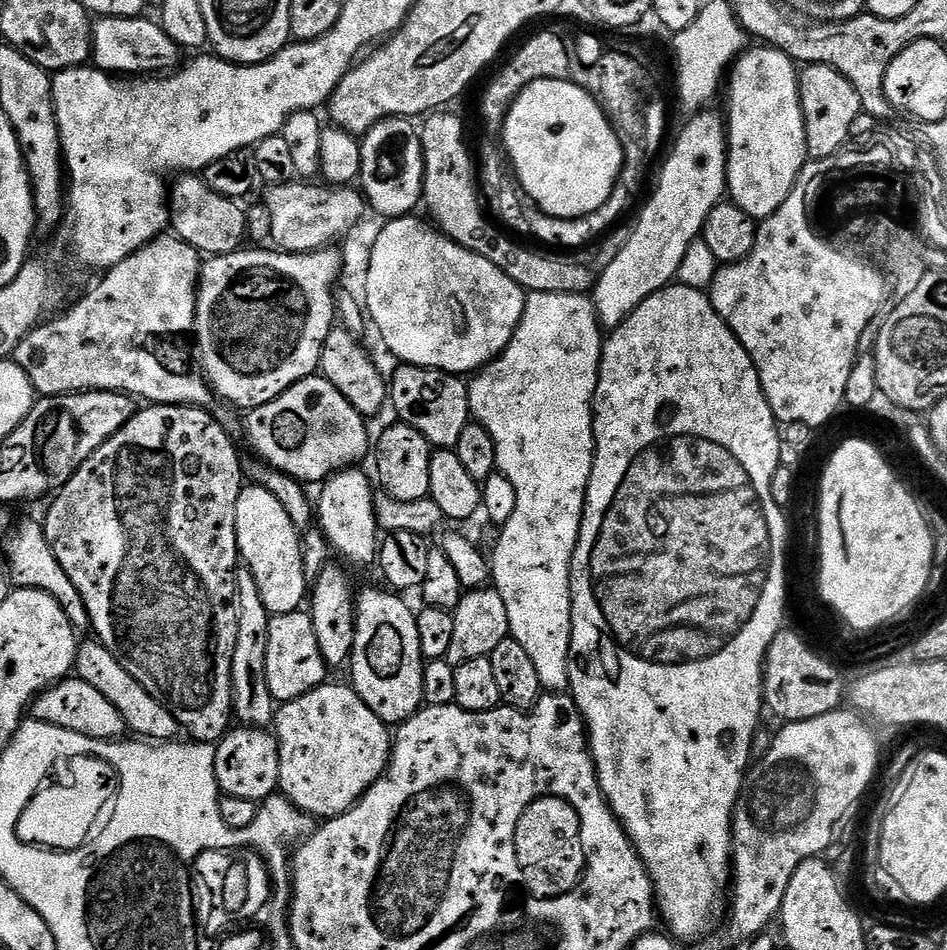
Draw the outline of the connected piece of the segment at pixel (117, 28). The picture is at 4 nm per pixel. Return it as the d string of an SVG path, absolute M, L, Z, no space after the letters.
M105 16L92 26L91 59L109 74L164 74L181 63L182 49L171 40L155 19Z

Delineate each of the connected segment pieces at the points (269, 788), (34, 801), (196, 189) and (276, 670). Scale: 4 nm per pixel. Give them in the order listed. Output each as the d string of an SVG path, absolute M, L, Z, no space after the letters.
M236 726L215 745L210 767L215 787L221 788L224 796L263 802L277 791L280 782L280 745L271 731Z
M96 756L61 758L56 762L53 773L58 785L35 793L16 821L18 842L22 846L30 846L39 855L49 855L52 851L77 852L82 845L102 834L104 827L96 822L103 810L105 813L115 801L119 788L114 768Z
M184 174L170 188L170 228L179 239L205 257L225 256L237 251L246 240L246 212L237 201L210 190L196 174Z
M307 611L274 616L268 622L266 638L266 682L273 701L287 702L325 683L326 665L314 638L314 626Z

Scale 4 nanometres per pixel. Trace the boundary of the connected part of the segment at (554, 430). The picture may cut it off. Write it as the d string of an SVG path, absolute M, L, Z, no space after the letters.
M545 292L527 293L524 301L524 313L505 346L504 351L490 364L485 364L467 381L468 411L471 419L490 434L496 451L496 467L506 478L510 478L510 486L514 486L514 510L510 518L499 529L500 537L496 540L496 549L490 552L490 584L496 593L506 602L506 618L511 639L526 650L527 656L534 662L534 670L538 672L541 689L552 694L560 694L568 687L568 651L572 637L572 591L570 590L570 566L572 555L578 542L578 534L582 526L584 513L584 495L588 489L590 470L596 453L596 439L592 429L592 395L596 393L596 382L600 377L600 353L602 351L602 329L596 314L596 306L587 295L581 294L546 294Z

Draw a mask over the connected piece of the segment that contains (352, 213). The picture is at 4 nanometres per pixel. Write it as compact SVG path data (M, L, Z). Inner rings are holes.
M293 182L278 184L267 189L272 235L271 243L281 252L299 254L301 252L316 252L319 248L327 248L344 239L344 236L356 223L366 216L366 201L359 191L352 186L323 186L319 188L316 182Z

